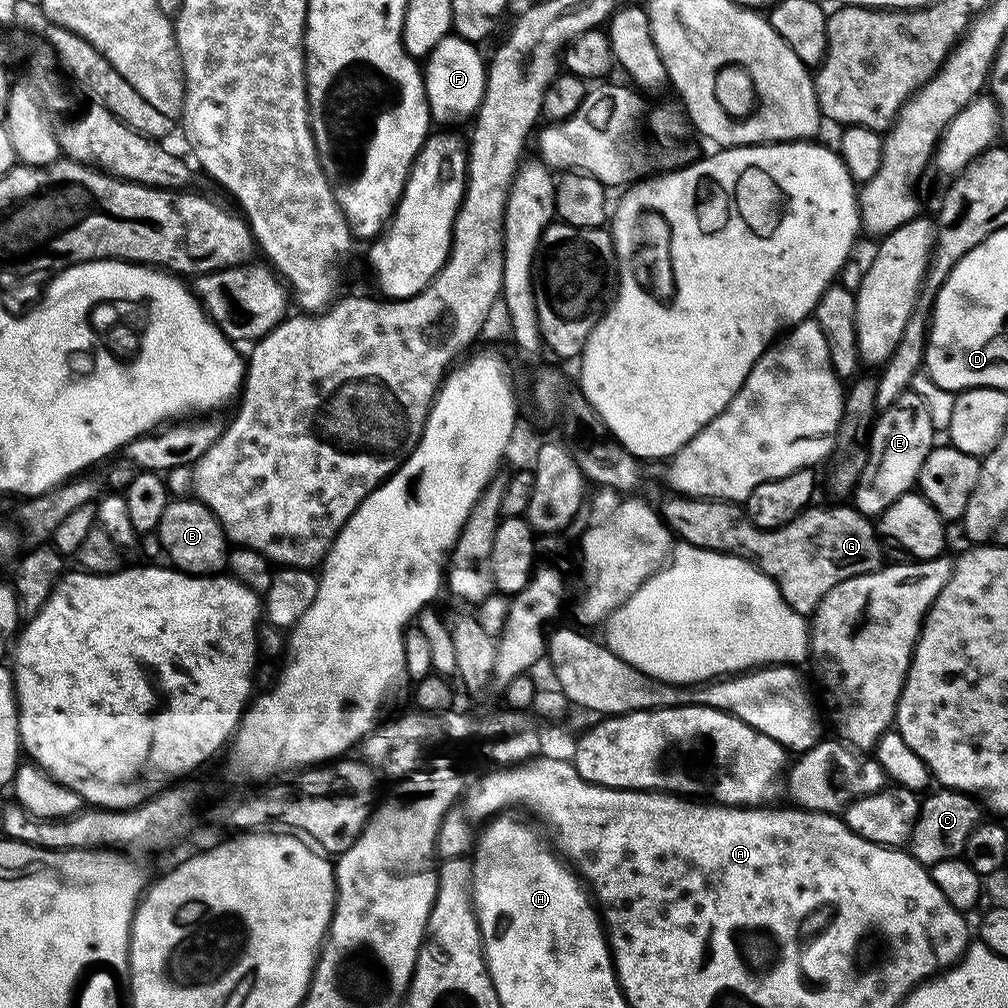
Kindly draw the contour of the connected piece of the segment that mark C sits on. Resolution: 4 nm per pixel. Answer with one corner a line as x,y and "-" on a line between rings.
943,786
935,790
937,792
929,791
920,800
920,813
906,845
906,851
925,866
963,857
966,838
970,838
970,830
974,830
974,826
982,820
981,805
969,793
957,792
955,788

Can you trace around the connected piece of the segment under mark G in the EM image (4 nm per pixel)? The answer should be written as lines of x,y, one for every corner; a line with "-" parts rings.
670,495
658,505
658,512
683,543
731,552
751,560
776,583
784,595
784,601
791,604
796,612
815,612
822,598
826,598
826,594
830,594
838,582
873,572
886,560
886,544
877,525
856,507
844,502
837,503
837,508
809,506
788,524
763,528
749,518
747,507
731,500
713,500
711,496

